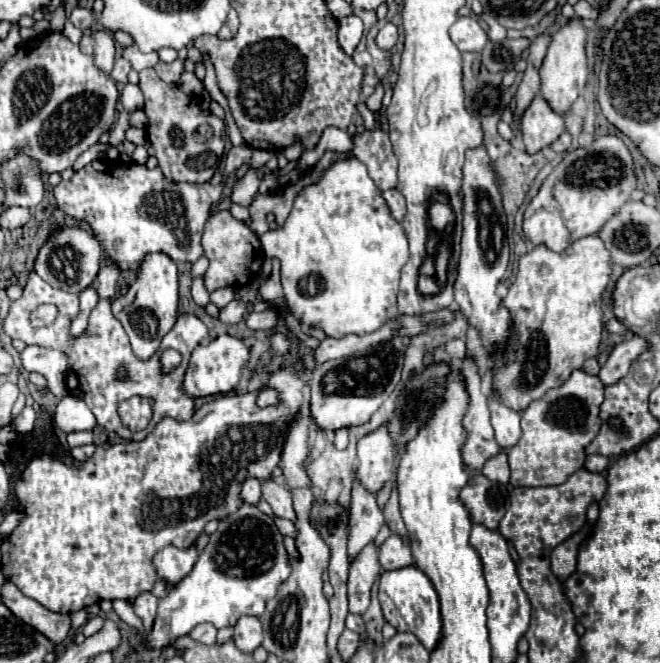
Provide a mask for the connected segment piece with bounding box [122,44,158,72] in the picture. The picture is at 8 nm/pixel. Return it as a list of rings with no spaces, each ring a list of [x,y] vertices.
[[[132,44],[132,46],[128,46],[128,48],[124,48],[124,52],[122,52],[122,56],[132,64],[132,68],[134,70],[144,70],[144,68],[150,68],[150,66],[156,66],[158,64],[158,54],[156,52],[148,52],[148,54],[142,54],[140,50],[138,50],[138,46],[136,44]]]

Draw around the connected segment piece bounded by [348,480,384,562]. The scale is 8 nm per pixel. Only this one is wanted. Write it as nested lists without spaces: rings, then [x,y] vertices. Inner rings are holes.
[[[354,480],[352,506],[350,506],[350,536],[348,536],[350,562],[356,560],[360,550],[374,540],[382,524],[384,516],[376,504],[376,496],[364,490],[358,480]]]

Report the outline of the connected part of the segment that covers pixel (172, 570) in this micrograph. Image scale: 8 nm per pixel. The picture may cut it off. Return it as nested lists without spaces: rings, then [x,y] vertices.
[[[174,546],[160,550],[154,556],[154,566],[158,570],[158,582],[154,584],[152,592],[156,592],[158,598],[166,596],[166,584],[162,584],[162,578],[168,580],[168,584],[180,582],[192,570],[196,558],[198,558],[198,552],[194,546],[188,550],[180,550]]]

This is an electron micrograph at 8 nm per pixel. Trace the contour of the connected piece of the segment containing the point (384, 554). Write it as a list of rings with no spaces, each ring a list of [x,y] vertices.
[[[396,534],[388,536],[386,542],[378,548],[378,560],[384,570],[396,570],[414,564],[410,546]]]

